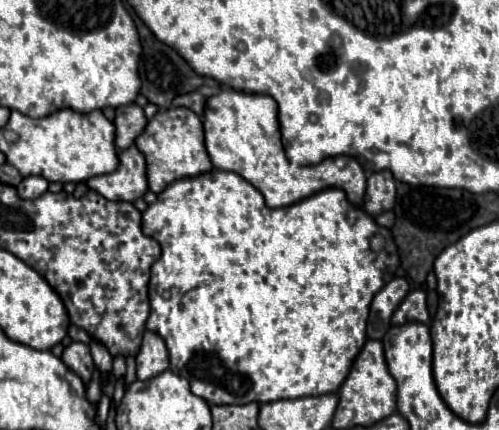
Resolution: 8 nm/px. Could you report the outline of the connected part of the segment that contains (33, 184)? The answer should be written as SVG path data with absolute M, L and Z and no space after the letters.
M24 177L22 183L16 187L22 199L36 199L42 193L46 193L46 189L48 189L48 181L42 177Z

